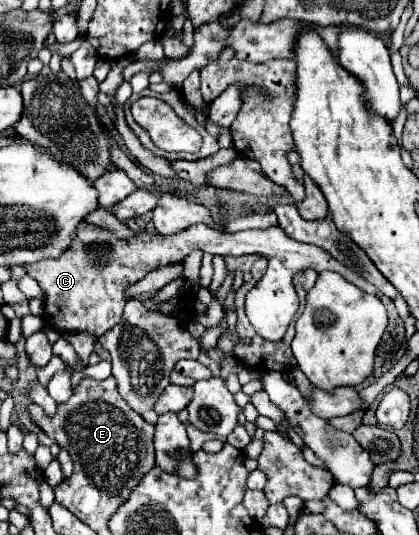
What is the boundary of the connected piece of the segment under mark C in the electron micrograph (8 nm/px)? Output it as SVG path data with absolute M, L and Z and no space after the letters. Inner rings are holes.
M84 222L80 224L80 228L76 228L68 252L62 252L60 258L26 264L24 268L26 274L32 276L44 292L42 318L48 324L48 328L54 328L62 334L82 332L98 338L120 322L126 304L124 292L130 284L142 280L150 270L182 262L194 248L222 256L258 254L268 258L270 278L256 282L256 286L246 294L246 316L254 330L266 340L282 340L284 332L288 330L288 324L298 310L298 296L292 288L292 276L304 268L312 268L316 272L338 272L360 290L368 294L378 294L378 288L374 284L368 284L368 280L356 276L356 272L350 272L350 268L344 268L344 264L336 262L334 256L328 256L324 248L314 248L312 244L296 242L288 238L278 226L270 226L266 230L244 230L228 234L210 228L208 224L192 224L192 228L186 228L184 232L170 236L142 230L136 236L132 236L132 240L116 240L116 236L112 236L106 228Z

